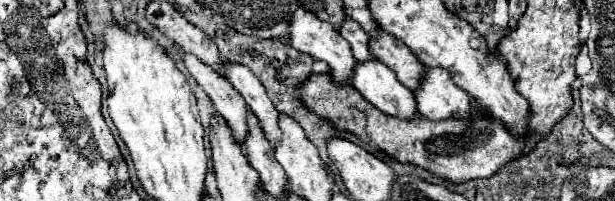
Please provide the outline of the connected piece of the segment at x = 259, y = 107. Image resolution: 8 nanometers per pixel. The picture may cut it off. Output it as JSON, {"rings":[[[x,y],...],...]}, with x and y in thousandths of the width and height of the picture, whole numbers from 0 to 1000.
{"rings":[[[367,308],[364,338],[367,338],[367,388],[393,468],[407,557],[420,587],[423,637],[429,647],[429,677],[436,687],[439,726],[449,736],[455,716],[455,627],[452,627],[452,577],[455,567],[449,557],[439,488],[433,478],[429,428],[423,418],[423,398],[400,328]]]}

